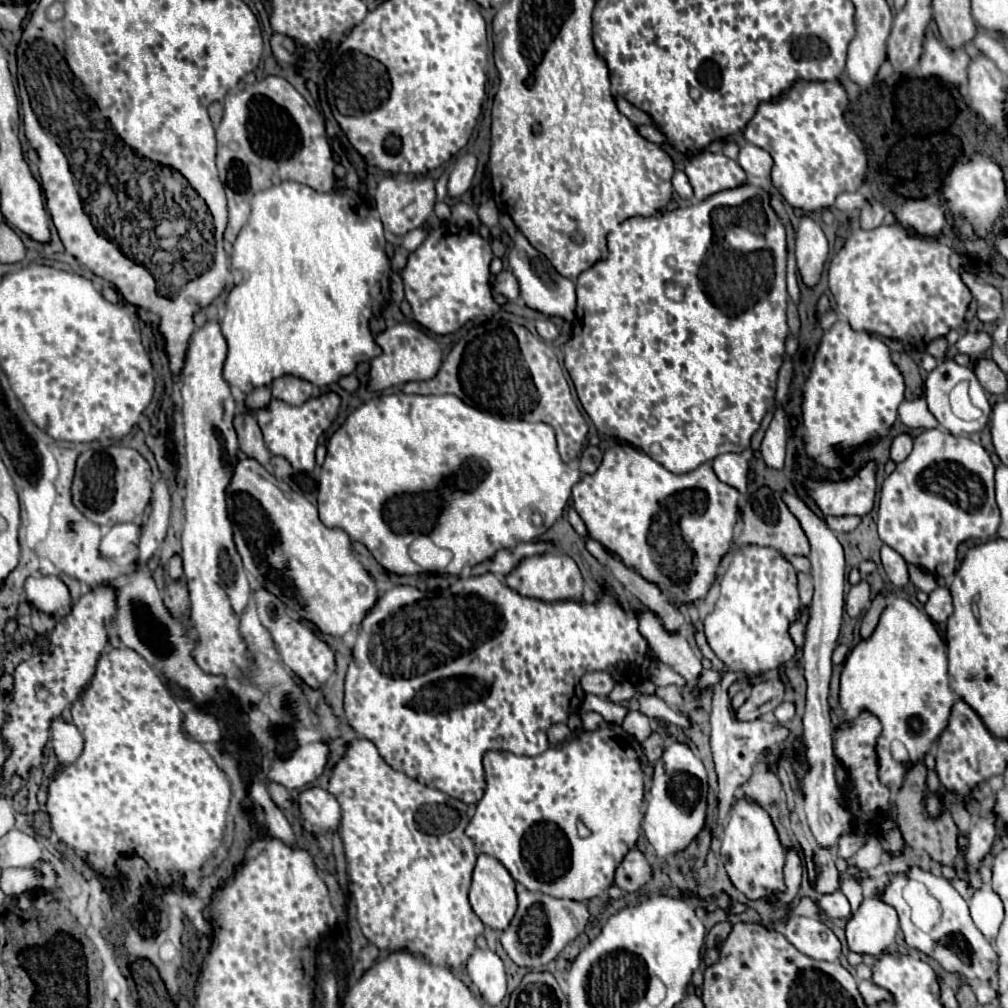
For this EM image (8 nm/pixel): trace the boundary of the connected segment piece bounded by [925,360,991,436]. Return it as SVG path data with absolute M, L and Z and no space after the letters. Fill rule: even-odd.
M943 360L935 370L929 372L929 376L927 376L927 380L925 380L925 400L927 400L927 404L929 404L929 412L931 412L931 414L937 418L937 422L939 422L947 432L951 432L953 436L971 436L971 434L977 434L977 432L981 432L981 430L987 426L987 422L989 422L991 404L989 404L985 392L983 392L983 388L981 388L981 384L977 382L973 370L969 370L967 366L959 366L955 360ZM963 380L969 380L969 384L971 384L971 396L973 396L975 404L979 404L979 408L983 410L981 420L965 422L965 420L957 418L957 416L951 412L951 406L949 406L949 392L951 392L959 382L963 382Z

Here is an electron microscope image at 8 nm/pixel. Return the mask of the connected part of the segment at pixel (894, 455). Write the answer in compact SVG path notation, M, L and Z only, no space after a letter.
M901 434L901 436L897 436L897 438L893 440L893 444L891 444L891 460L893 460L895 464L903 462L903 460L909 456L909 452L911 452L911 446L913 446L913 440L911 440L911 436L907 436L907 434Z

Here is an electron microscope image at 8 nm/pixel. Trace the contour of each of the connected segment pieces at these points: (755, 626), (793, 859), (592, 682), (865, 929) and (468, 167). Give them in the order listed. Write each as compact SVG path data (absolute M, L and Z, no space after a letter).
M753 546L741 548L735 552L733 564L721 578L721 596L713 608L713 612L705 618L705 636L719 660L723 660L733 672L759 674L773 668L783 666L795 654L795 644L789 634L789 626L799 618L801 602L797 592L797 570L793 564L775 548L769 546Z
M787 848L787 862L785 862L785 882L787 882L787 894L779 894L779 898L773 898L773 900L779 900L783 904L789 904L797 892L799 892L799 886L801 886L801 874L803 874L803 860L799 856L799 852L795 848Z
M587 672L581 678L581 686L587 694L595 694L605 700L609 692L615 688L615 678L609 672Z
M875 888L873 894L863 898L859 910L847 922L847 944L849 950L859 954L879 956L893 942L899 930L897 910L881 900L881 890Z
M465 154L457 160L453 172L449 174L449 184L447 184L447 194L451 198L459 198L469 190L471 180L475 176L475 166L477 166L477 158L473 154Z

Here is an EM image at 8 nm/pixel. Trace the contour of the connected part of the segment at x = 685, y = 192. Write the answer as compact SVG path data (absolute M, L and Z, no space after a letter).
M675 172L673 174L673 188L681 198L689 198L693 200L693 188L689 184L689 178L685 172Z

